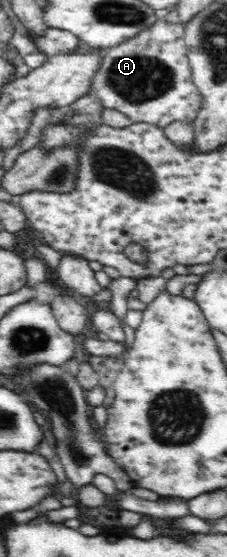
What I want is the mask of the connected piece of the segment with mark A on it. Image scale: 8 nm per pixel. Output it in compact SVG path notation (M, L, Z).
M165 18L157 19L151 27L145 28L134 35L132 39L125 40L124 43L117 44L116 46L103 50L102 61L99 62L99 68L95 72L94 80L92 80L94 95L99 99L104 107L116 108L120 112L124 112L132 123L142 123L145 121L146 124L154 124L160 126L162 129L166 128L168 124L172 122L183 122L184 124L193 124L194 118L198 116L199 106L202 105L201 94L199 94L198 87L194 86L191 82L191 68L190 61L187 55L187 44L185 41L185 32L183 29L182 22L170 23Z

